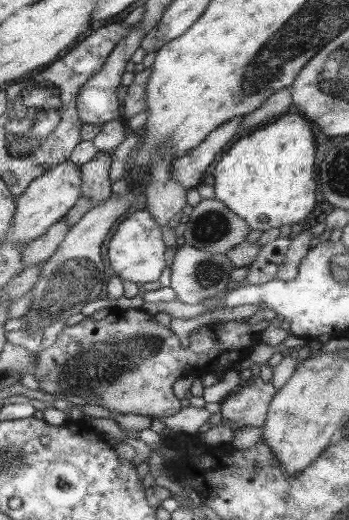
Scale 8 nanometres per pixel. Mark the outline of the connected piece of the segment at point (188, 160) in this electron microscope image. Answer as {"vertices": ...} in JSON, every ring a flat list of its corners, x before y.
{"vertices":[[240,116,222,124,221,127,209,134,200,147,196,147,176,158,174,167,172,167,174,180,188,190,197,188,202,184,206,168,214,162,216,154,234,138,235,134,238,134,242,128,244,117,246,116]]}

